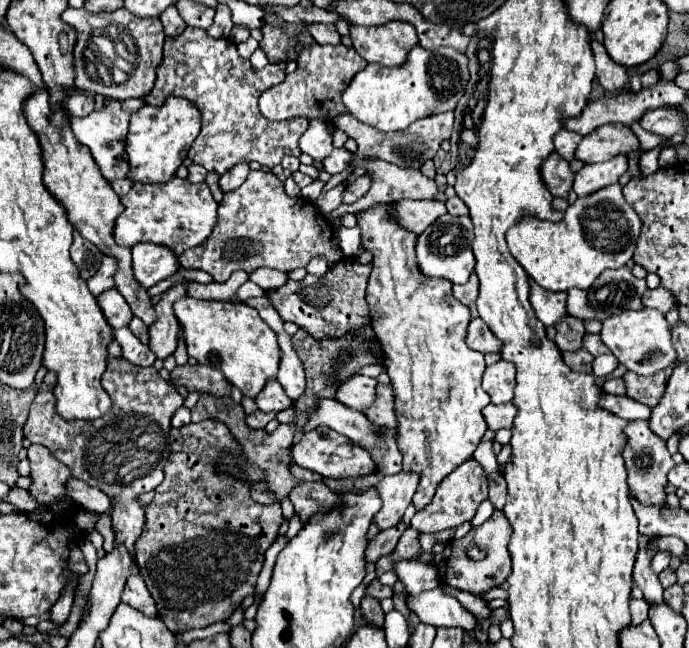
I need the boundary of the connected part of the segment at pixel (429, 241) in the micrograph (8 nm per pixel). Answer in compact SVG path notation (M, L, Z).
M445 213L439 221L433 221L419 237L415 245L417 265L425 277L441 277L451 283L467 283L475 267L475 257L471 251L473 223L469 217L453 217Z

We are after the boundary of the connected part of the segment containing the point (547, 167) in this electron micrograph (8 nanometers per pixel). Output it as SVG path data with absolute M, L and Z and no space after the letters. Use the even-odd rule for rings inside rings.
M551 153L547 161L543 161L543 183L551 191L553 197L567 197L569 189L573 187L573 177L575 173L569 169L569 163L563 161L557 153Z

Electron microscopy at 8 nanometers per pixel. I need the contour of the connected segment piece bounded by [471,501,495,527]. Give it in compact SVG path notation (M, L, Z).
M485 501L485 503L481 503L481 507L479 507L479 511L477 511L477 515L473 517L473 521L471 521L471 525L473 527L477 527L479 523L483 523L483 521L487 521L489 517L491 517L491 513L495 511L495 507L491 505L491 501Z

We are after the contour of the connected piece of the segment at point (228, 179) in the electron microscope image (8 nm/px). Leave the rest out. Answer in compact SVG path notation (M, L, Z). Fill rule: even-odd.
M235 165L233 169L229 169L227 173L223 173L221 175L221 179L219 179L219 187L221 187L221 191L233 191L233 189L237 189L239 185L243 185L243 181L247 179L247 175L249 175L249 165Z

